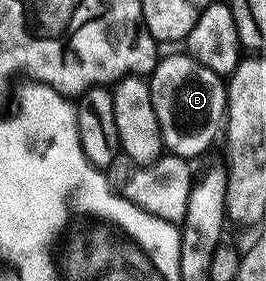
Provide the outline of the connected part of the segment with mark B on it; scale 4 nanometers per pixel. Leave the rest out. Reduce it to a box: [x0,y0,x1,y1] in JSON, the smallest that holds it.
[148,53,228,161]

